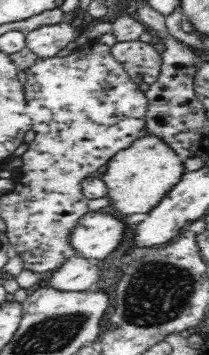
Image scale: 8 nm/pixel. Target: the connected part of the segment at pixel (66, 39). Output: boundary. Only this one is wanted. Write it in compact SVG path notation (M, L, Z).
M69 23L45 25L26 32L25 44L40 58L55 57L68 43L75 41L75 29Z

